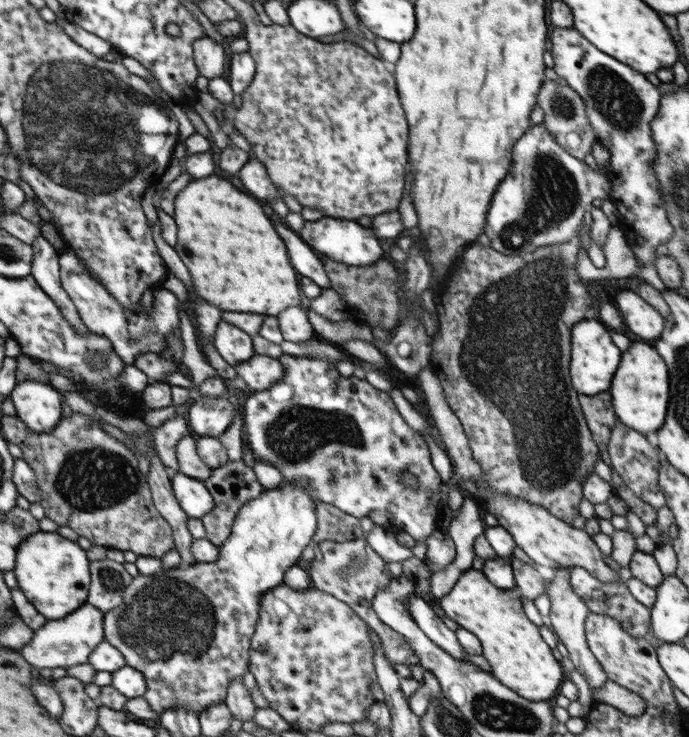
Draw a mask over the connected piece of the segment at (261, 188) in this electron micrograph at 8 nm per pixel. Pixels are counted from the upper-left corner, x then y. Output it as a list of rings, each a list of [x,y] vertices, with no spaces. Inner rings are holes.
[[[258,158],[248,160],[244,167],[238,171],[240,180],[244,182],[246,190],[254,194],[258,200],[280,199],[280,192],[270,180],[269,174]]]

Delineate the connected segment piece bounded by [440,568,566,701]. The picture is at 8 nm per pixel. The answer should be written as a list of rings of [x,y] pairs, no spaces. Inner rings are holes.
[[[472,568],[460,576],[446,596],[440,598],[440,606],[448,618],[480,640],[482,656],[488,660],[494,672],[492,675],[501,684],[526,700],[554,701],[553,696],[566,676],[561,664],[554,658],[552,648],[539,634],[538,626],[524,613],[520,598],[518,587],[498,588],[481,570]]]

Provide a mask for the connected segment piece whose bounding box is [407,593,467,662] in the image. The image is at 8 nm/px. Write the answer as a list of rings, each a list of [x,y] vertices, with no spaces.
[[[420,593],[408,596],[408,613],[415,624],[432,640],[436,647],[442,648],[456,660],[466,660],[464,648],[458,644],[455,632],[446,627],[442,619],[438,618],[434,610],[422,599]]]

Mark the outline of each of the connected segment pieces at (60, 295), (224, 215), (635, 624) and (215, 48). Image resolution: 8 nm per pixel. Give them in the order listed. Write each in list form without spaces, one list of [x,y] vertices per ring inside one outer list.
[[[40,235],[32,244],[33,260],[31,276],[48,293],[48,296],[55,300],[55,303],[63,311],[68,322],[81,334],[86,335],[89,332],[87,326],[80,318],[75,304],[68,296],[68,293],[62,288],[61,278],[59,276],[59,256],[61,251],[57,251],[52,244]]]
[[[218,176],[192,179],[176,196],[176,250],[188,266],[196,292],[228,312],[278,316],[284,308],[300,306],[300,284],[290,266],[286,246],[270,224],[264,208],[236,186]]]
[[[574,566],[569,570],[569,583],[571,589],[584,601],[589,613],[612,617],[616,623],[620,624],[624,632],[632,637],[645,637],[650,634],[650,609],[639,604],[630,594],[626,580],[602,582],[588,572],[588,569]]]
[[[204,37],[192,42],[194,61],[198,70],[208,79],[220,77],[226,68],[224,48],[212,37]]]

